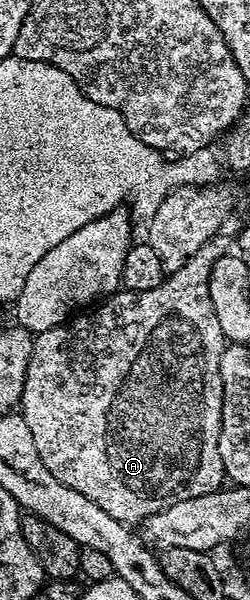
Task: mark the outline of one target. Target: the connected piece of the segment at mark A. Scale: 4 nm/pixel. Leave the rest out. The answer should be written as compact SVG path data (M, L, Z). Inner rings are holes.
M219 233L210 238L204 247L178 271L167 274L166 279L156 289L128 291L119 289L113 295L103 298L93 308L90 316L78 313L60 327L47 327L37 332L34 348L28 361L26 380L22 390L20 414L32 429L32 441L36 441L36 453L40 453L40 461L48 465L48 473L56 477L68 489L76 489L76 493L84 493L88 501L96 501L104 513L116 517L127 525L141 524L149 515L164 509L168 505L176 505L178 501L188 501L192 497L204 497L204 493L219 490L224 483L224 472L220 461L220 425L222 424L222 382L220 381L220 361L226 352L228 340L221 331L219 318L212 305L209 292L209 277L212 267L220 257L224 257L232 247L232 239L226 233Z

